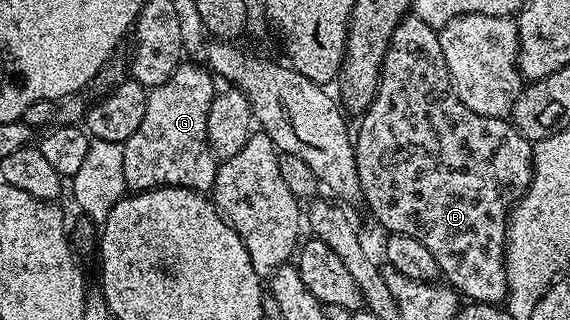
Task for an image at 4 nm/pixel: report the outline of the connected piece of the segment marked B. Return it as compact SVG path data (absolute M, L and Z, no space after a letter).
M413 16L403 20L394 32L394 39L390 42L389 50L386 51L384 73L378 93L375 95L373 105L363 118L366 119L363 120L362 127L356 130L354 155L360 172L365 205L370 205L370 210L378 217L379 224L390 234L403 234L420 240L420 244L424 244L424 248L428 248L428 252L432 252L432 256L436 256L439 271L444 275L445 281L453 286L463 299L470 298L466 300L471 303L505 303L507 295L510 293L510 284L506 275L508 227L512 219L512 211L530 191L530 185L534 183L534 146L531 142L515 128L513 121L492 116L480 116L476 112L472 112L472 108L468 108L468 104L464 104L460 100L460 96L454 91L454 81L450 79L439 31L433 30L428 24L419 22Z

